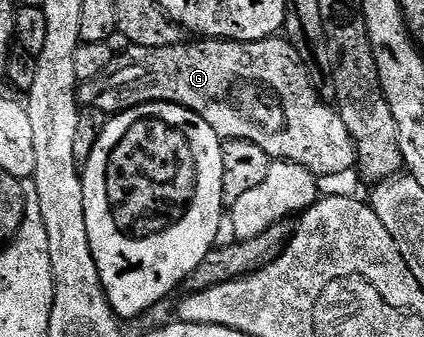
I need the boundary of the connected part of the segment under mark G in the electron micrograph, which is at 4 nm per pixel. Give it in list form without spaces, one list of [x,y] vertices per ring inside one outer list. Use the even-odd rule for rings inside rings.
[[[216,38],[198,41],[198,44],[173,44],[170,48],[129,47],[94,80],[86,80],[80,85],[80,103],[107,114],[125,112],[128,108],[151,102],[178,104],[203,117],[222,141],[255,142],[273,160],[290,160],[311,170],[316,177],[356,169],[357,151],[351,134],[347,134],[347,126],[343,126],[340,112],[315,90],[304,62],[288,39],[252,40],[246,44],[241,40]]]

